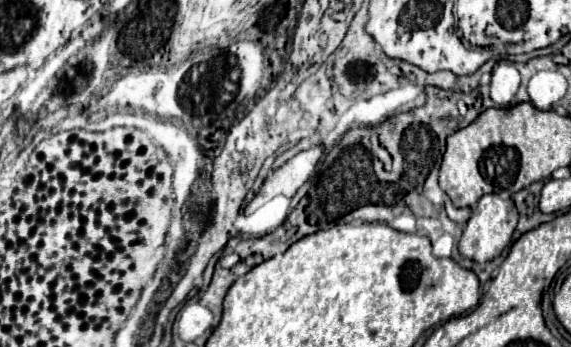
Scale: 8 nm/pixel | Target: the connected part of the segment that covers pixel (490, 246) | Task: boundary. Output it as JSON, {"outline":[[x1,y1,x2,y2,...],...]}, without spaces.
{"outline":[[490,193,490,195,484,195,472,217,468,219,466,227,464,227,464,233,460,237,460,243,458,243,458,249,460,253,466,257,466,259,472,259,476,263,486,263,486,261,492,261,496,259,502,249,510,243,512,239,512,233,516,229,516,223,518,223,518,209,514,205,512,199,502,199,500,195,496,193]]}

